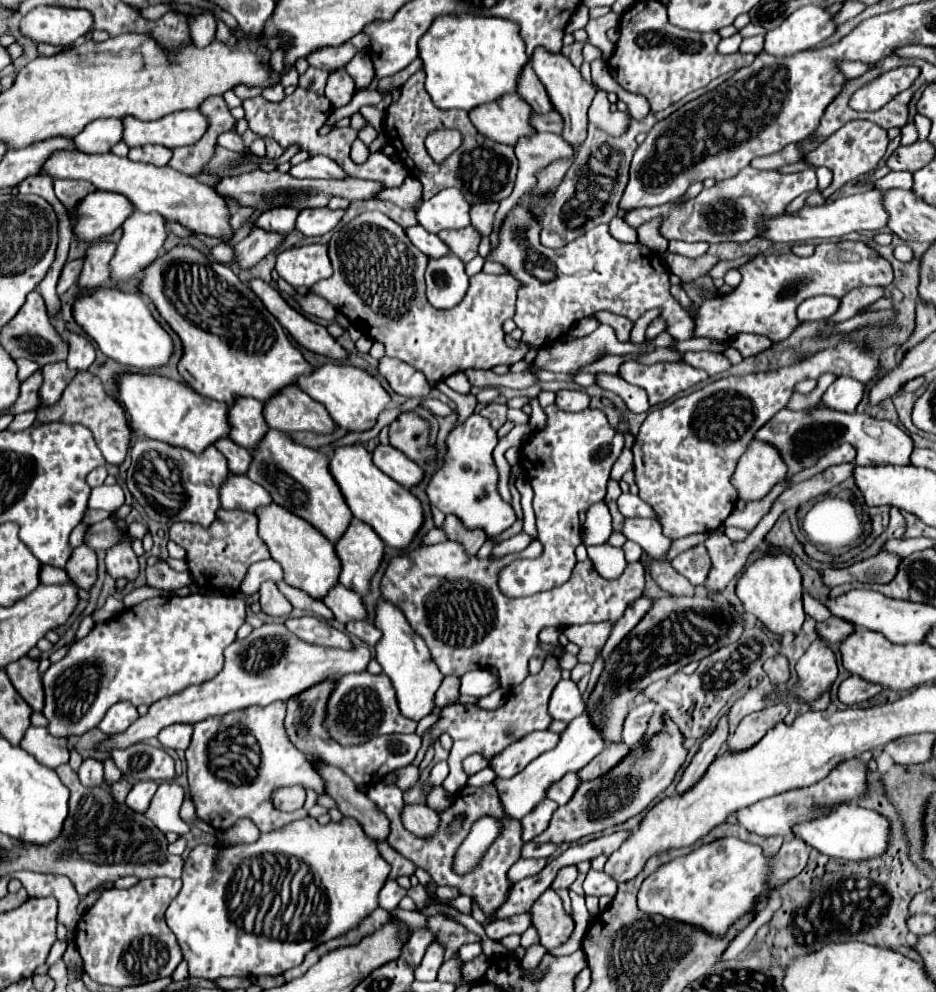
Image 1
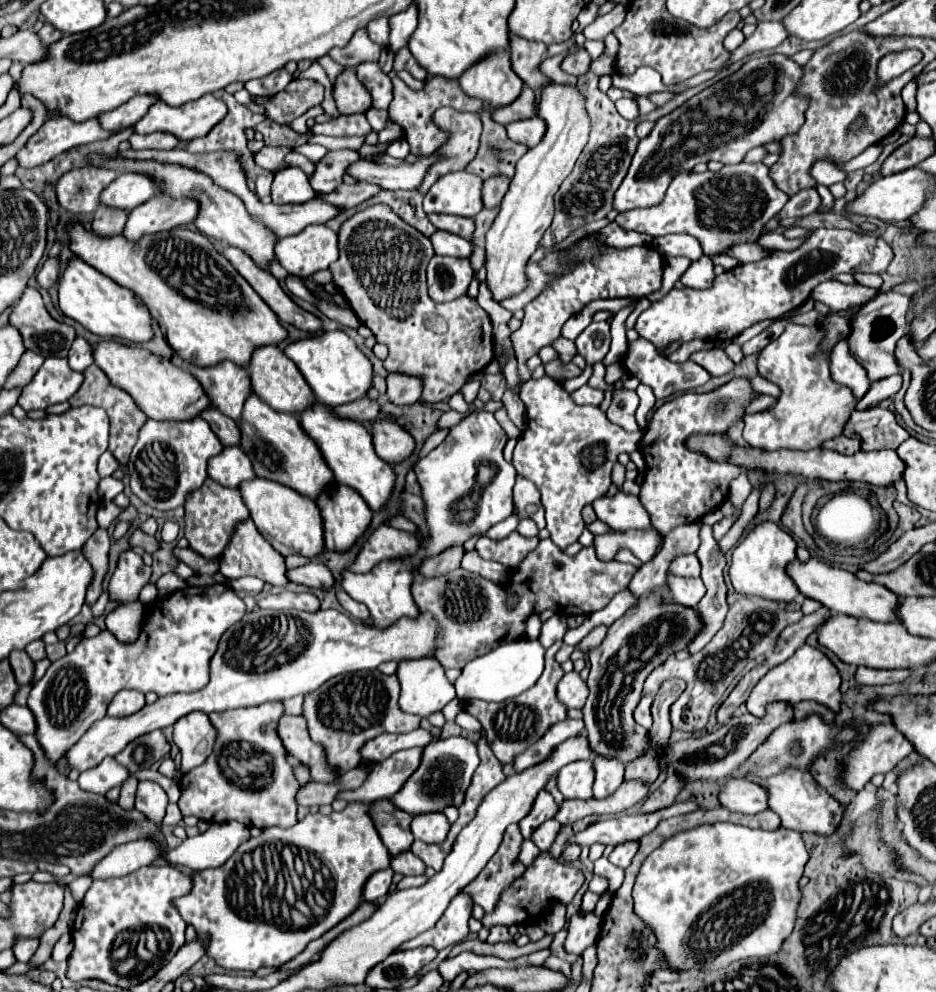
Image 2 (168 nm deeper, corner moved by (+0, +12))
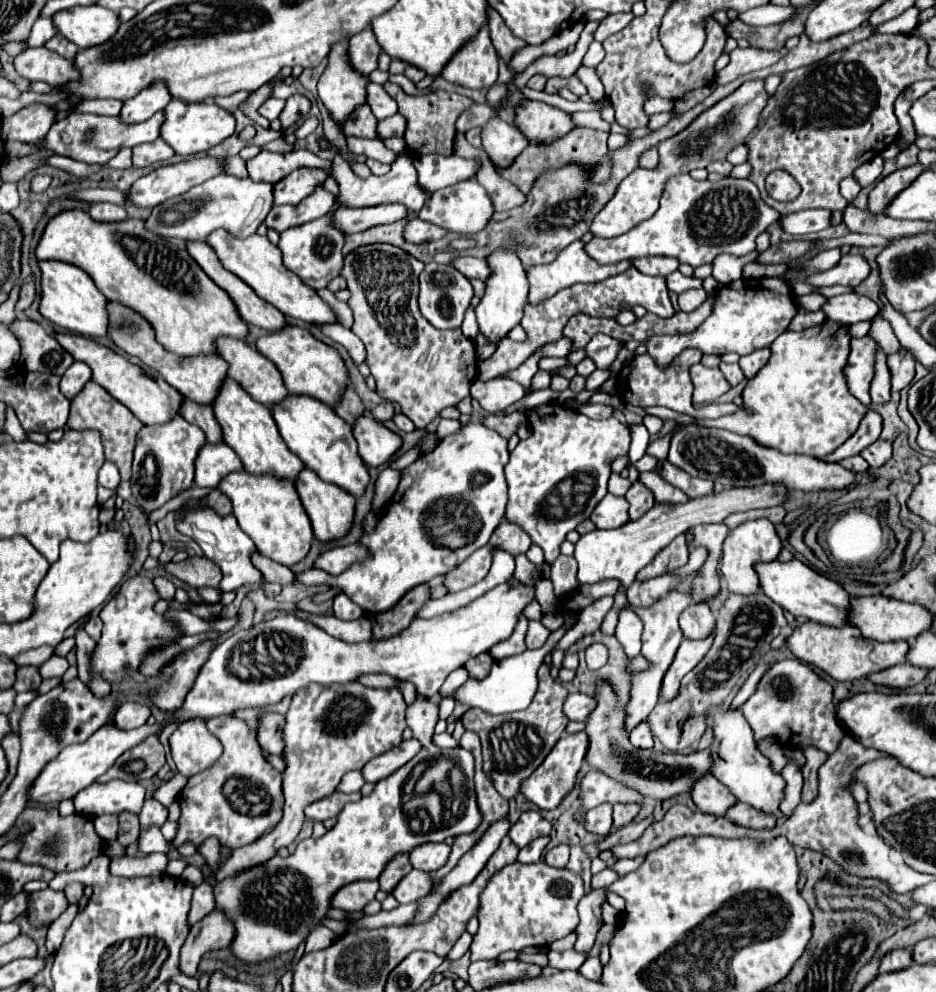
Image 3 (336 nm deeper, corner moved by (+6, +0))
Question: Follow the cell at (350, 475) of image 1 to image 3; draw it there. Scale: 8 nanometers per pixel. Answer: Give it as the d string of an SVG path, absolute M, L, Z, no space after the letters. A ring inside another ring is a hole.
M288 394L280 404L270 406L270 410L286 446L304 462L306 468L314 470L322 480L344 488L352 496L362 496L370 478L362 458L358 456L352 426L346 420L336 416L326 404L320 404L320 400L312 400L312 396Z

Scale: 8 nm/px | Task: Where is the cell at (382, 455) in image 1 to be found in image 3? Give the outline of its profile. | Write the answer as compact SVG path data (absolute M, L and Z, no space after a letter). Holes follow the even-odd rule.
M360 416L354 426L354 438L358 442L358 452L364 464L380 466L384 464L398 448L400 436L388 430L382 422L372 420L372 416Z

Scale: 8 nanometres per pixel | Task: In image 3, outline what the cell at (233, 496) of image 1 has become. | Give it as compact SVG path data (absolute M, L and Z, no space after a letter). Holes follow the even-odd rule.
M206 442L194 466L196 466L194 484L200 488L216 488L216 484L220 484L224 476L244 468L236 452L224 442L216 442L216 444Z

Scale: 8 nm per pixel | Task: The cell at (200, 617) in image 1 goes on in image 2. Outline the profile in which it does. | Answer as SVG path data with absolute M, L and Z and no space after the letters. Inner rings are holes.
M212 584L204 588L188 586L184 590L176 590L168 594L166 598L158 598L154 604L150 604L140 636L130 644L122 644L110 630L102 630L98 636L92 638L82 638L82 642L74 648L74 652L52 662L46 674L32 684L28 708L36 716L36 724L38 724L36 738L46 750L46 756L50 756L50 760L60 760L96 720L106 716L108 702L122 688L156 692L158 696L166 696L174 692L194 692L204 688L208 684L210 658L216 652L220 636L244 614L246 614L246 604L228 584Z

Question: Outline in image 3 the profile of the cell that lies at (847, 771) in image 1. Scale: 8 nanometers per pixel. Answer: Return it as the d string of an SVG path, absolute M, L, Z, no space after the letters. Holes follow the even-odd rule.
M706 774L696 780L690 790L690 796L700 812L714 816L726 816L726 810L736 802L728 788L724 788L724 784L720 784L712 774Z

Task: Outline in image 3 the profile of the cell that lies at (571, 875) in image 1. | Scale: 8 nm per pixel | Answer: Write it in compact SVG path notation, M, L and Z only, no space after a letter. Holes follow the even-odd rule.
M558 844L558 846L554 846L552 850L548 850L548 854L546 854L544 860L546 860L548 866L566 868L566 864L568 864L568 854L570 854L568 844Z

